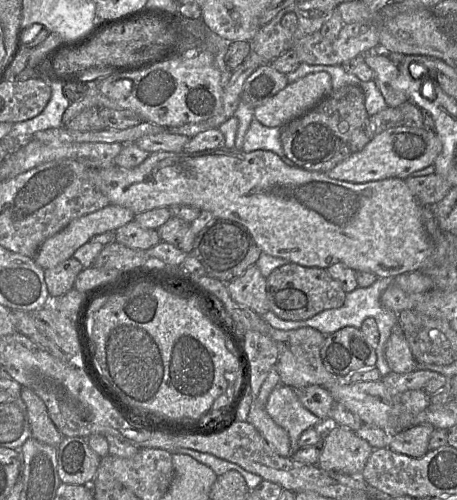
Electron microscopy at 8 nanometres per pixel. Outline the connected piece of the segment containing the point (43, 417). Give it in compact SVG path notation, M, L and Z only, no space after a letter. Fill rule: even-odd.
M23 386L21 397L26 405L31 436L38 441L58 447L63 435L51 420L43 400L30 388Z

